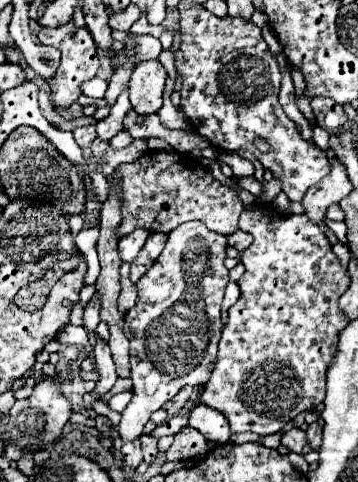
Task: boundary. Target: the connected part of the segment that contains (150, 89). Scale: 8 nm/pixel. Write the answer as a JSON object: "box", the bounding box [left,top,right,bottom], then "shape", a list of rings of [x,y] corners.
{"box":[130,60,166,114],"shape":[[[158,60],[136,66],[130,78],[130,102],[138,114],[154,114],[162,106],[166,70]]]}

